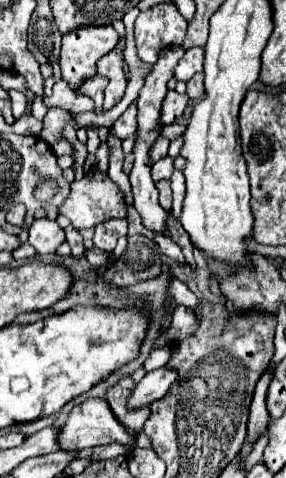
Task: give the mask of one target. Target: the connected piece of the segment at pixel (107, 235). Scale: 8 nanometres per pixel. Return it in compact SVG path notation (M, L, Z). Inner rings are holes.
M106 217L96 225L94 233L94 245L104 249L104 251L114 251L118 237L126 235L128 231L128 221L126 219L116 219L116 217Z

